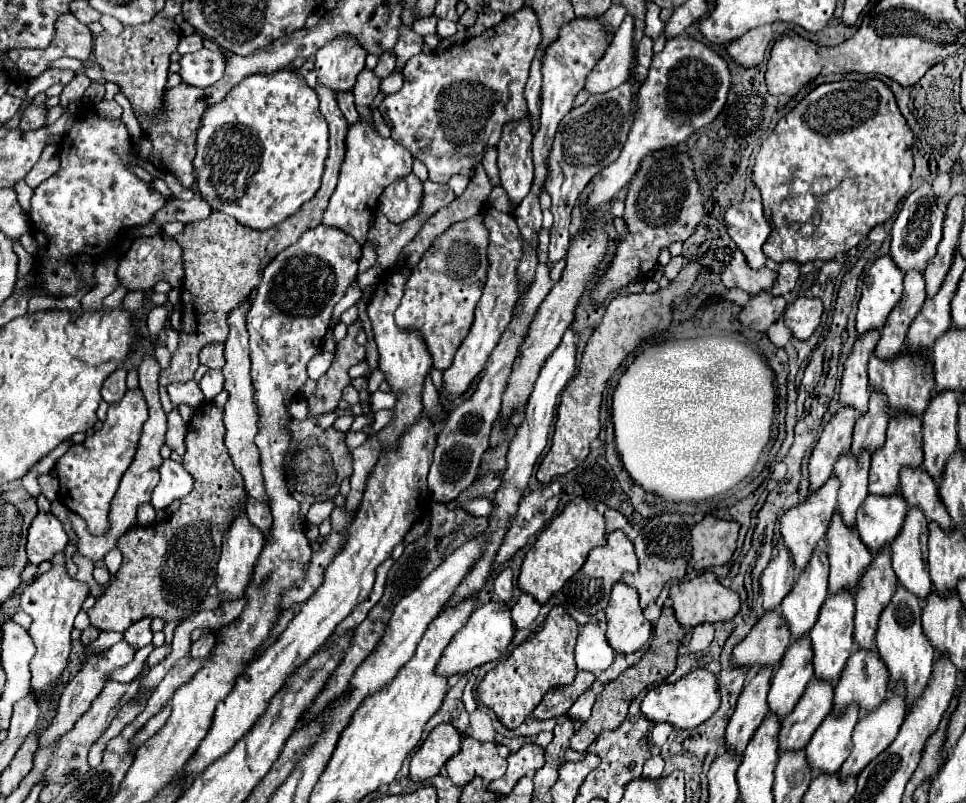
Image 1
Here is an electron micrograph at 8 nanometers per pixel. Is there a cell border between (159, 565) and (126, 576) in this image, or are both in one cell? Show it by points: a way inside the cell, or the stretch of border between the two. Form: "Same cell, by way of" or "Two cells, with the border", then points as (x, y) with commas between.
Same cell, by way of (140, 562)

